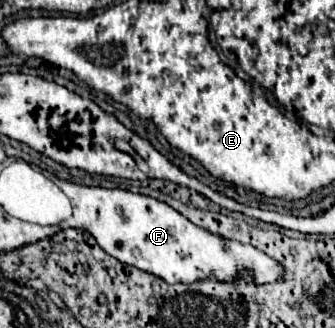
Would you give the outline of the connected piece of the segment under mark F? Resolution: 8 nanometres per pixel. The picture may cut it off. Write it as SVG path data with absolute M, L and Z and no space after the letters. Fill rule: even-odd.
M73 182L65 184L65 196L69 196L73 204L73 216L65 222L69 224L69 228L87 230L109 256L117 258L123 264L159 276L167 284L193 284L209 276L217 278L219 282L233 282L241 270L247 270L253 278L253 284L257 286L283 278L283 266L269 258L265 252L249 244L211 234L209 230L195 226L165 202L119 188L107 190L79 186Z

